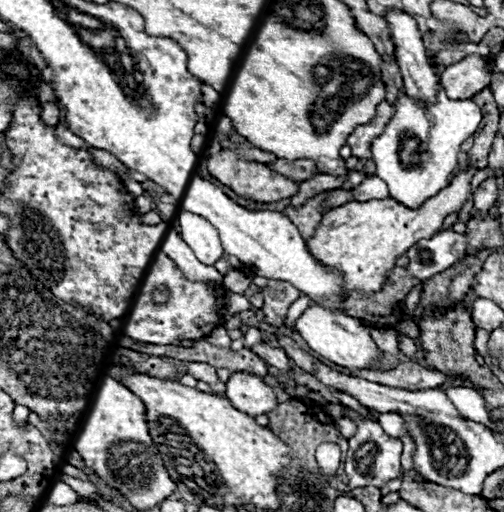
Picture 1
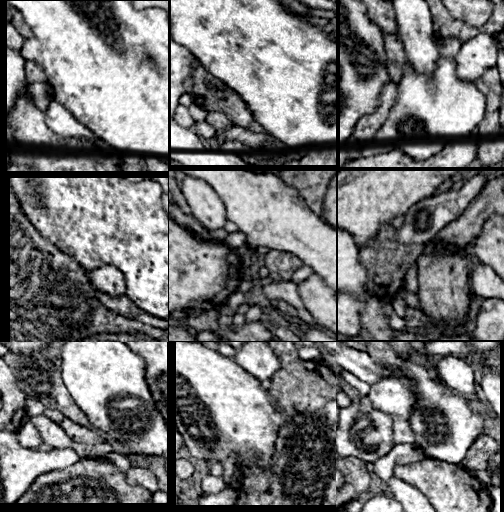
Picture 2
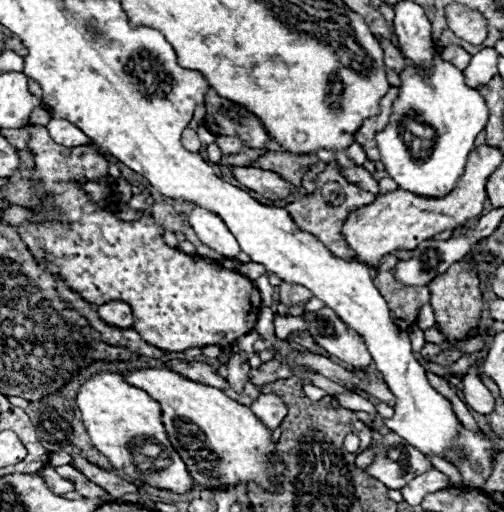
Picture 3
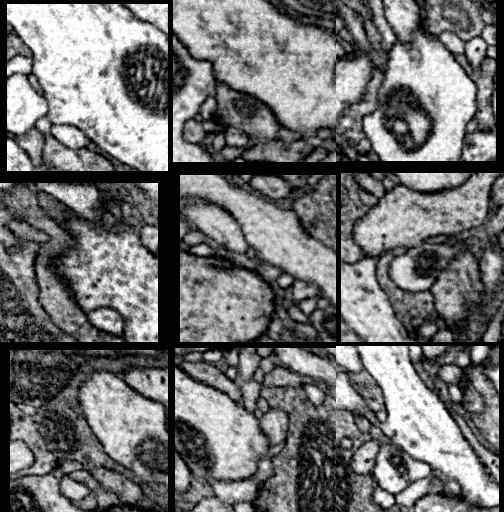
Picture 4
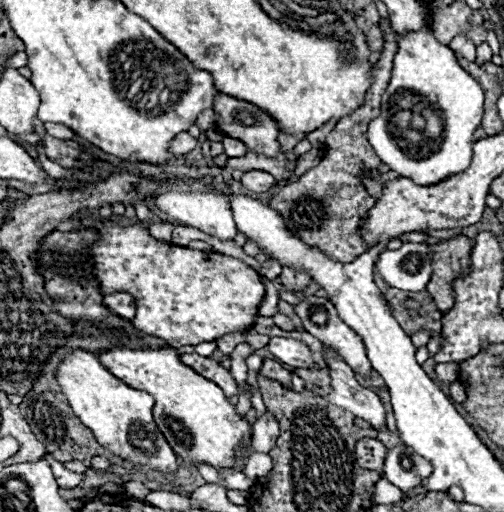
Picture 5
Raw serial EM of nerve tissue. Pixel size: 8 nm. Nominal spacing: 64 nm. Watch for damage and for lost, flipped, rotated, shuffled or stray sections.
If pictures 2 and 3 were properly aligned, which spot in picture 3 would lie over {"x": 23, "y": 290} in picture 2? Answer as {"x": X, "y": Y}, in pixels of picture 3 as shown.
{"x": 31, "y": 334}

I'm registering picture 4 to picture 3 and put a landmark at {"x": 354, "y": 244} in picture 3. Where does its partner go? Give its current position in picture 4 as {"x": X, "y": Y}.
{"x": 358, "y": 246}

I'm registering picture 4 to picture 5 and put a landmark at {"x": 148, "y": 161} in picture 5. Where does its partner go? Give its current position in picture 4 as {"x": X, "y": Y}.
{"x": 154, "y": 165}

